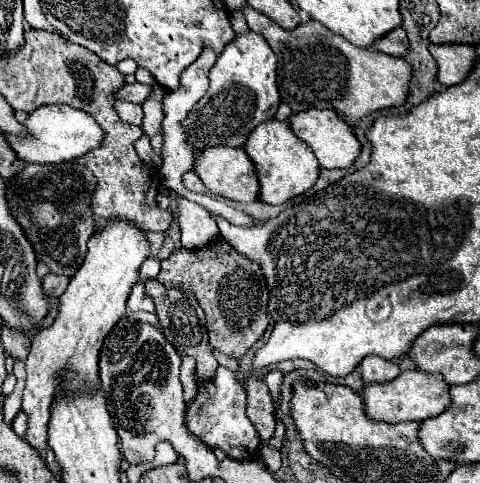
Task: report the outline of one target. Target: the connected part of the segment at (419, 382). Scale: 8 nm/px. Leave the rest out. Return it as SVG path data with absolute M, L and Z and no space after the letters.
M420 370L402 372L392 382L384 384L366 384L364 386L364 408L366 414L378 422L408 422L408 420L428 420L436 414L442 414L442 410L448 410L450 402L450 384L440 374L426 374Z

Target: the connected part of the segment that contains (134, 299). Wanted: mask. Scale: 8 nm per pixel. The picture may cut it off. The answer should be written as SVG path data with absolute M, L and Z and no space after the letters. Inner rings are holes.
M140 282L134 286L134 290L132 290L130 298L128 298L128 308L132 312L154 312L154 302L146 294L146 290L144 290L144 286Z

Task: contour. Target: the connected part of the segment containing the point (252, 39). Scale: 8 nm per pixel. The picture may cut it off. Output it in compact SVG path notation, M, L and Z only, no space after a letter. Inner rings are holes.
M238 34L234 42L224 46L224 52L212 66L208 92L188 112L188 118L184 118L184 132L192 138L194 154L210 146L242 146L260 122L274 118L278 104L276 54L260 34Z

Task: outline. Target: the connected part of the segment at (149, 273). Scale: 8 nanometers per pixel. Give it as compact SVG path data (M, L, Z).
M150 256L140 268L140 282L146 282L148 278L156 278L158 272L160 272L160 260L156 256Z

